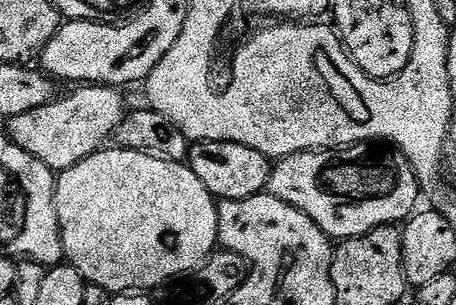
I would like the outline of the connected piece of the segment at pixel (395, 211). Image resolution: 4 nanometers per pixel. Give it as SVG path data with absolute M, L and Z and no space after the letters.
M370 144L345 152L305 150L279 158L270 171L268 192L304 212L332 240L345 240L381 226L405 223L415 213L420 187L403 154L382 144Z

